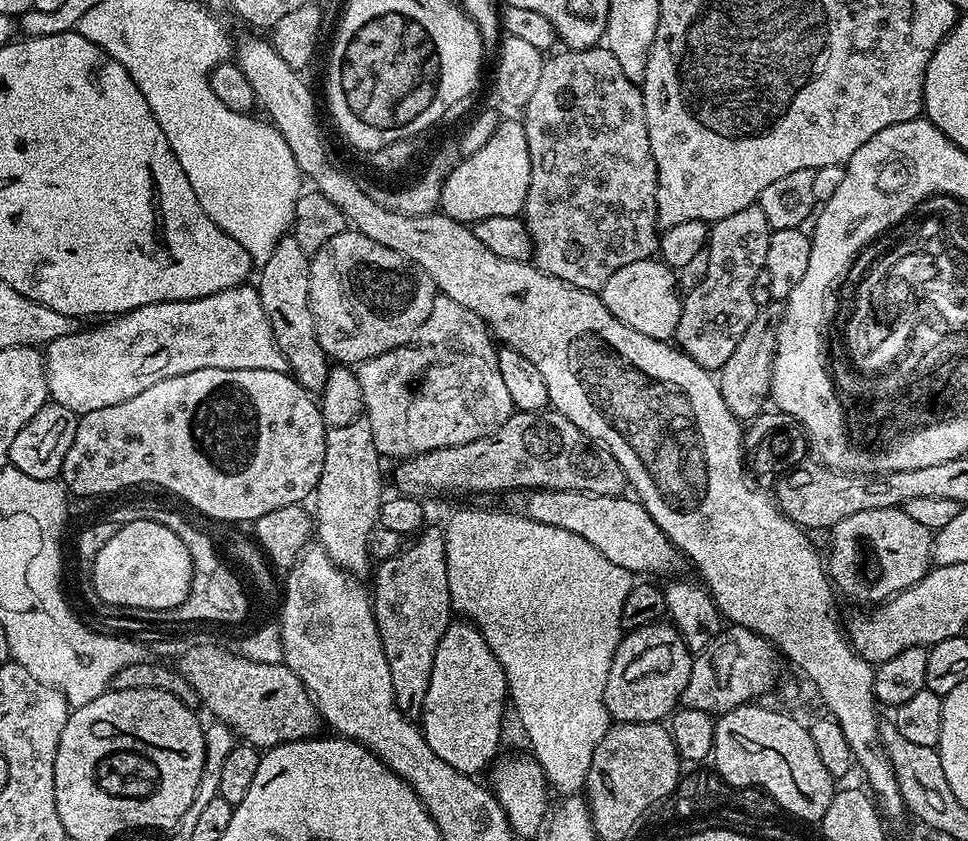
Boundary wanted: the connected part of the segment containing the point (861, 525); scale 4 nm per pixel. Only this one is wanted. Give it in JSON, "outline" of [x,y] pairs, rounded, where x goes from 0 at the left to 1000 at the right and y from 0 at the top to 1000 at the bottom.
{"outline":[[[912,603],[911,606],[890,606],[887,611],[878,611],[878,616],[870,616],[870,621],[860,627],[857,637],[860,653],[856,654],[855,661],[853,656],[853,679],[861,696],[869,705],[872,703],[878,712],[885,713],[888,721],[904,721],[944,697],[961,679],[961,672],[965,666],[964,629],[952,625],[944,616],[940,616],[940,611],[936,611],[933,603]]]}

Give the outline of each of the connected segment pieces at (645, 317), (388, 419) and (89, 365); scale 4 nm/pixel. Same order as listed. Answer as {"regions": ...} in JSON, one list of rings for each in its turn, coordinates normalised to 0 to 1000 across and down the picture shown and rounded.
{"regions":[[[[670,307],[651,312],[651,316],[643,316],[643,321],[634,321],[630,331],[621,340],[620,358],[638,378],[638,383],[651,388],[651,392],[659,392],[659,397],[667,397],[667,402],[693,405],[700,392],[705,348],[700,341],[700,328],[681,307]]],[[[451,350],[440,383],[432,388],[432,397],[424,407],[371,434],[370,446],[374,478],[378,478],[378,492],[382,497],[382,516],[386,516],[386,530],[397,545],[420,545],[502,521],[531,489],[519,440],[514,440],[514,409],[504,386],[464,352]]],[[[253,335],[207,357],[173,357],[166,361],[152,361],[119,378],[108,379],[92,395],[80,392],[52,407],[45,419],[51,472],[57,479],[68,483],[68,488],[86,492],[93,488],[105,488],[105,483],[122,483],[122,478],[130,478],[138,473],[138,468],[155,464],[159,454],[210,438],[298,442],[295,426],[291,416],[287,416],[287,407],[271,369],[269,348],[258,339]]]]}

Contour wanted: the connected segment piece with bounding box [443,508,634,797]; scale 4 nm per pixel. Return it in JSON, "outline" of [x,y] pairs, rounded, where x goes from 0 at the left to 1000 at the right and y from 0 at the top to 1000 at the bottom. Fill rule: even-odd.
{"outline":[[[475,604],[463,618],[463,628],[458,629],[459,648],[461,649],[461,678],[463,679],[463,696],[465,697],[465,711],[467,712],[468,729],[475,728],[480,738],[492,743],[492,748],[498,754],[502,768],[514,782],[519,797],[523,801],[525,812],[525,826],[528,841],[535,844],[535,854],[539,854],[539,863],[543,868],[543,885],[549,898],[560,911],[562,924],[571,938],[579,941],[580,948],[594,946],[603,937],[603,926],[607,923],[610,906],[614,901],[614,892],[618,882],[628,872],[630,853],[626,844],[624,822],[626,820],[626,806],[630,801],[630,787],[634,782],[634,773],[638,768],[643,748],[643,721],[647,717],[647,706],[651,706],[655,693],[654,681],[649,680],[643,673],[634,673],[630,663],[618,659],[605,640],[597,640],[597,635],[589,635],[589,630],[583,630],[576,625],[564,625],[560,621],[552,621],[548,616],[528,606],[511,609],[508,604]]]}

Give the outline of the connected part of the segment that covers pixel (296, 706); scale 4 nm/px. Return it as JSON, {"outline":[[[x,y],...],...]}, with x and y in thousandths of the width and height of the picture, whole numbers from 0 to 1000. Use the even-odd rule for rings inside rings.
{"outline":[[[202,766],[187,778],[184,798],[207,828],[207,837],[223,850],[220,851],[223,856],[236,862],[251,883],[258,885],[265,892],[285,889],[289,885],[305,880],[316,880],[332,869],[331,845],[326,843],[322,828],[316,816],[312,816],[308,801],[301,799],[292,787],[280,790],[260,786],[244,773],[235,775],[223,766]]]}

